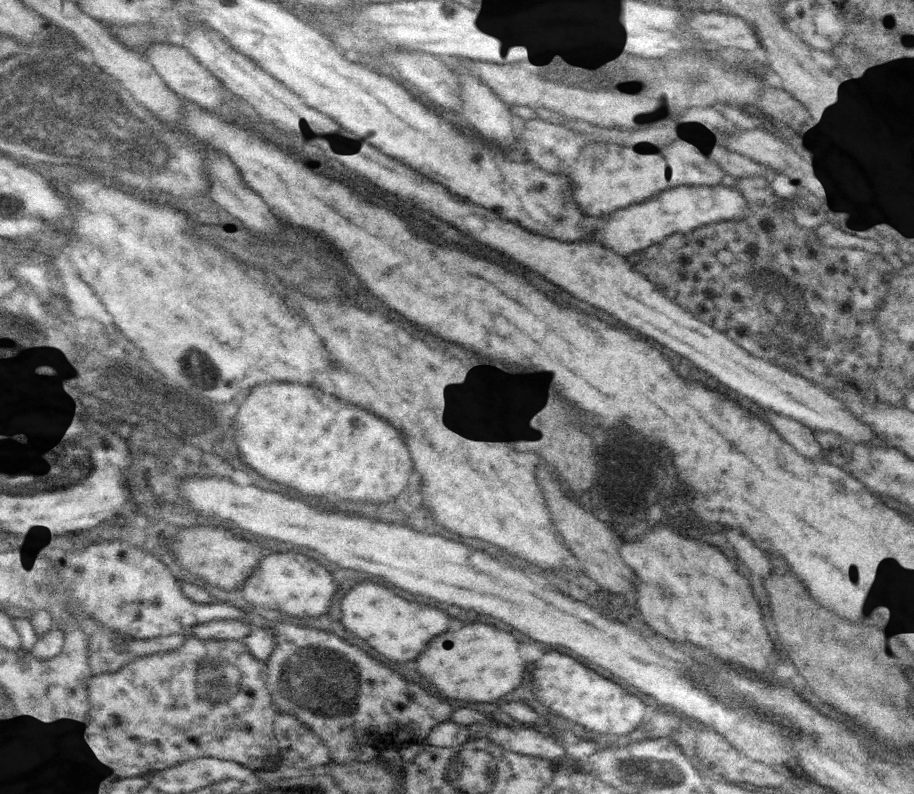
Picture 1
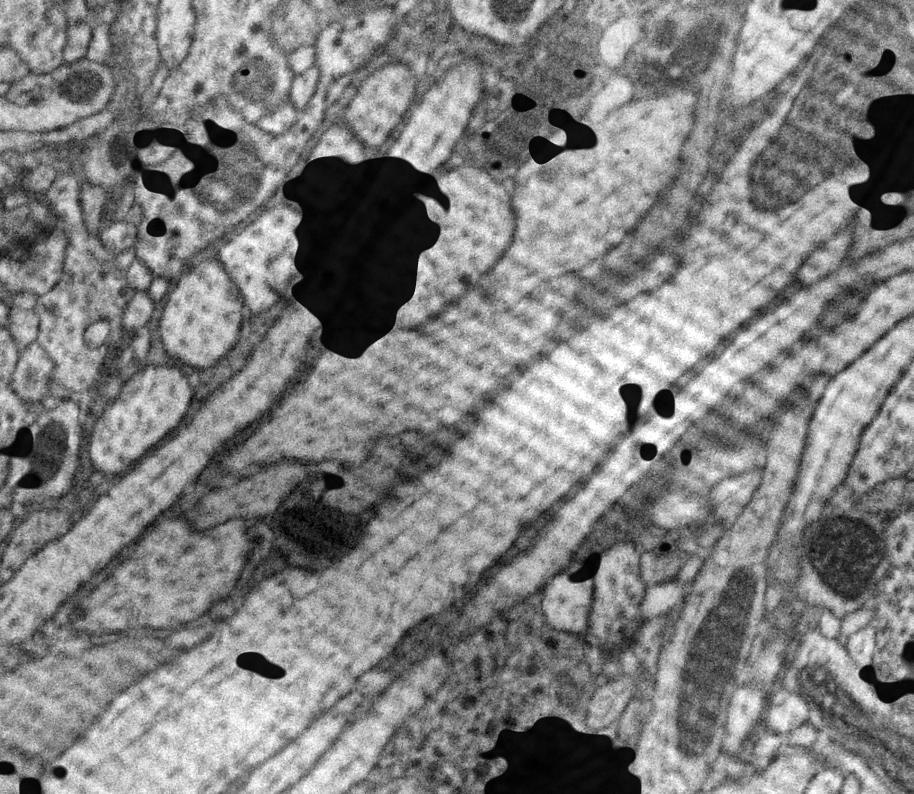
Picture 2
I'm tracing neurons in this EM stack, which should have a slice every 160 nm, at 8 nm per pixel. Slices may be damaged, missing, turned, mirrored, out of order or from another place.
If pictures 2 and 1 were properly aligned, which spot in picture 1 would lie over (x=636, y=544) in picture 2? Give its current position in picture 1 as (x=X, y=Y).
(x=544, y=182)

